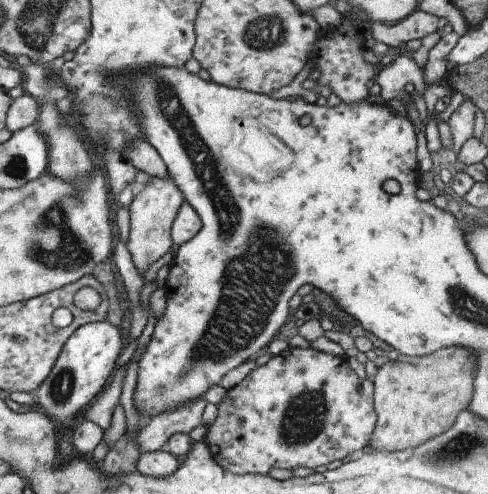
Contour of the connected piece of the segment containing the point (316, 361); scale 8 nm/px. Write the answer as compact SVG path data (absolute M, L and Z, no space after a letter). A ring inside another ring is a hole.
M288 348L271 356L263 366L251 371L237 386L225 392L217 404L217 416L207 427L204 444L215 464L234 474L266 476L271 468L293 470L330 464L367 445L376 424L373 405L374 384L357 378L344 356L332 356L305 349Z

